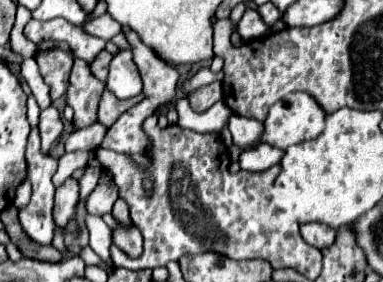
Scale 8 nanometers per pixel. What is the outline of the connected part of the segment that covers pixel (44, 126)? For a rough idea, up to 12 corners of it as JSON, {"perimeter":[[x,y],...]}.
{"perimeter":[[56,107],[40,113],[42,153],[62,133],[62,119]]}

